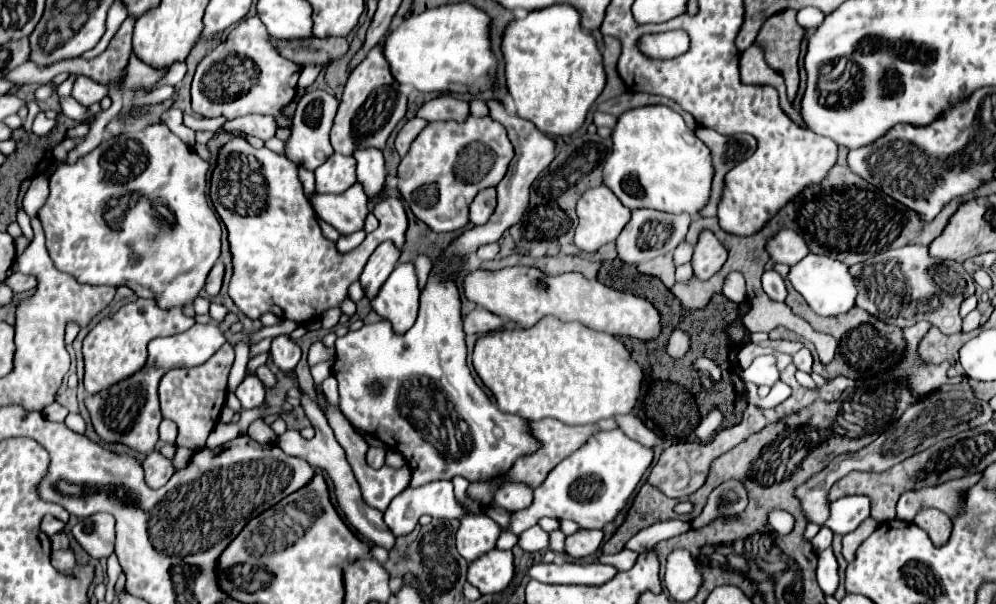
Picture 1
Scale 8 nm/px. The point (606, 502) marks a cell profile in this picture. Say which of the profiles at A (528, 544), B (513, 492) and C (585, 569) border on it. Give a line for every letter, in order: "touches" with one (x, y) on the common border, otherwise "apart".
A: touches (527, 529)
B: touches (528, 506)
C: apart

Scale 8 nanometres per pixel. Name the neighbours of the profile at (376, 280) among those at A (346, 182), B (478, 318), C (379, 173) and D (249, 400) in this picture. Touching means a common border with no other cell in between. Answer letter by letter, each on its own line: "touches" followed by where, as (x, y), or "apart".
A: apart
B: apart
C: apart
D: apart

